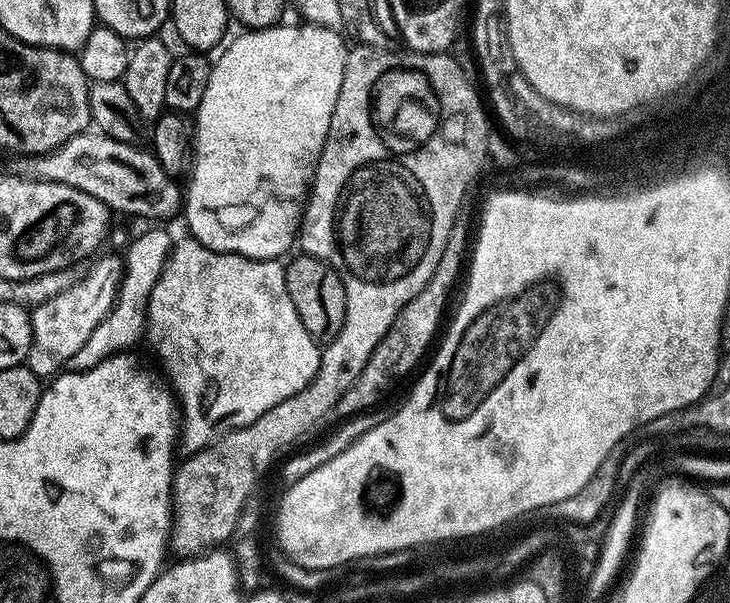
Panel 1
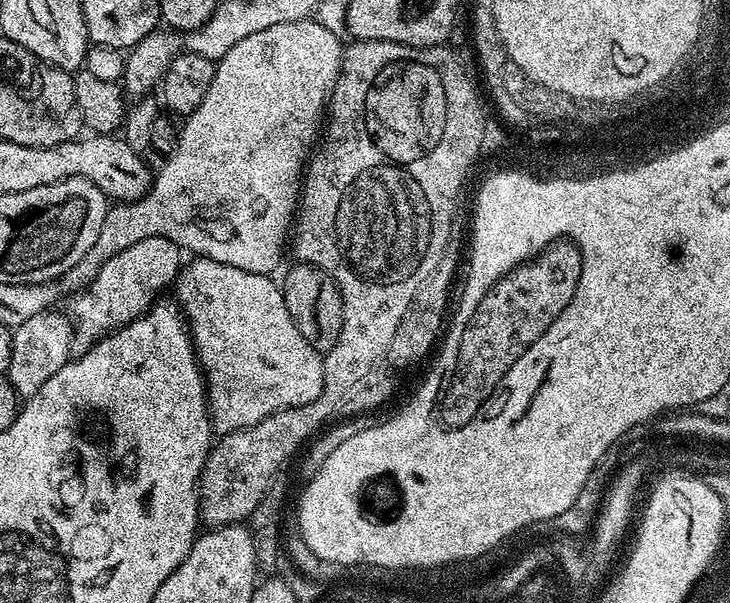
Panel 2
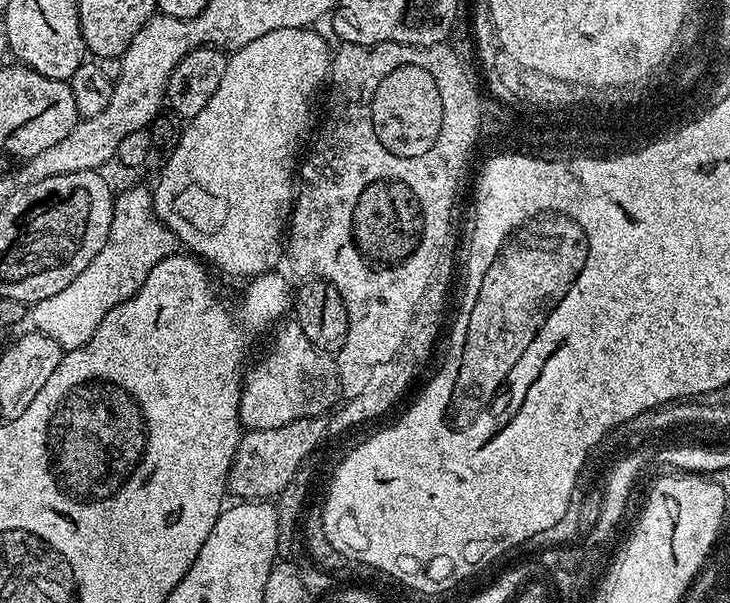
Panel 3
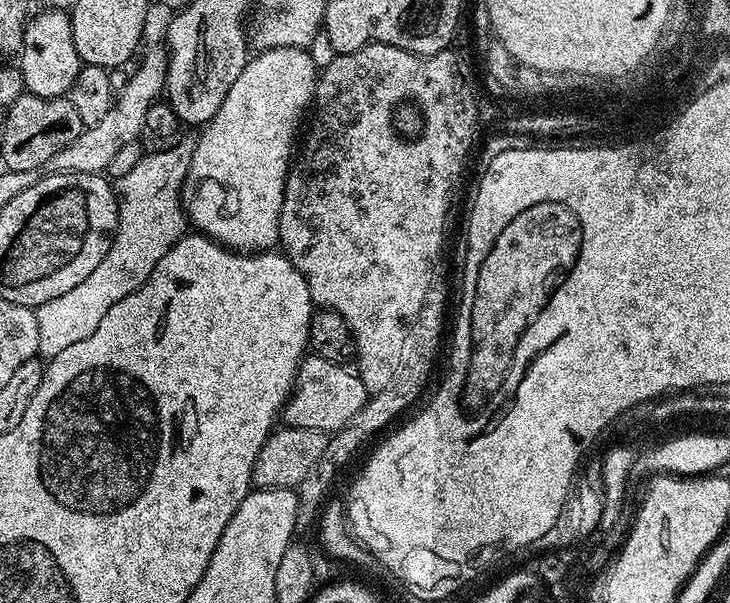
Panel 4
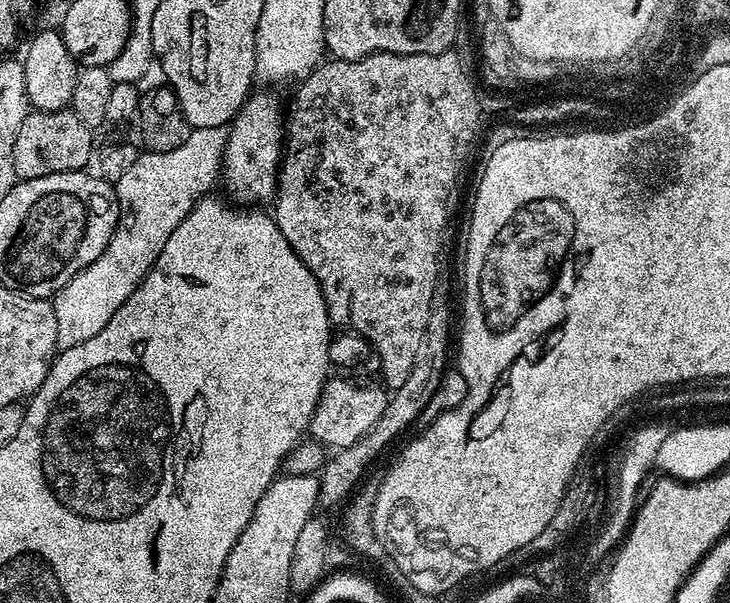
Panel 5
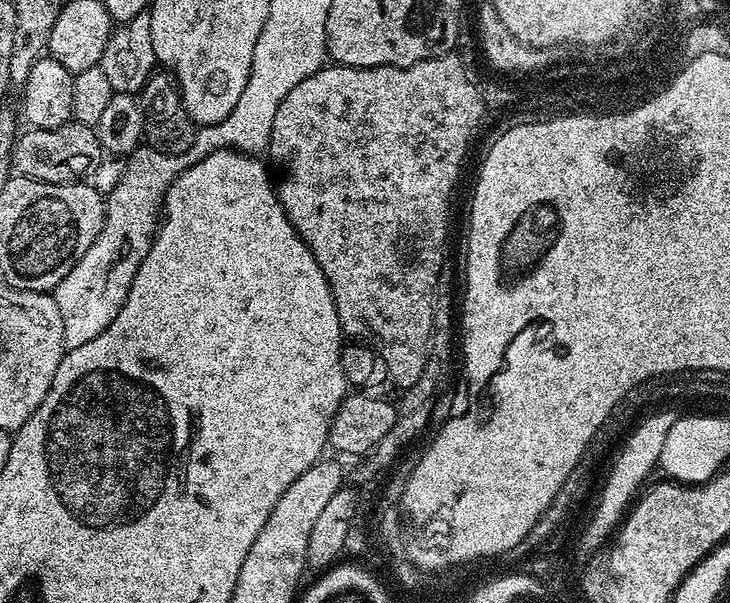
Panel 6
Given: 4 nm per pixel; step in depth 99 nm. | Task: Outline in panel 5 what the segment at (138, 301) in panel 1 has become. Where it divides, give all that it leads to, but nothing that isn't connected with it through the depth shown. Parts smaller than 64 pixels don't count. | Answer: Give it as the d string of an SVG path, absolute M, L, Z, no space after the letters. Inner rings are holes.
M227 127L194 128L186 142L176 150L165 153L141 151L137 161L130 166L130 170L114 183L116 198L120 201L120 217L106 250L102 250L102 254L98 254L98 258L94 258L90 266L74 274L74 278L70 278L70 282L66 282L66 286L62 286L62 290L51 297L50 303L58 324L57 349L78 346L78 342L87 342L89 338L94 338L94 334L98 334L98 330L102 330L106 322L110 322L110 318L118 314L118 306L122 306L122 302L126 302L126 298L134 294L134 290L144 281L144 277L152 271L158 254L162 254L162 246L166 246L170 234L178 230L182 218L190 214L197 200L213 191L212 183L215 180L217 183L222 172L224 147L227 141Z

